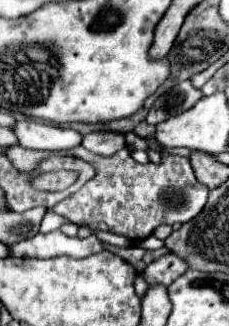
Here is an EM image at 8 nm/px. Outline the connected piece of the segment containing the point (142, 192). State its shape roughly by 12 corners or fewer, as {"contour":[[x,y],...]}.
{"contour":[[99,157],[93,181],[53,207],[73,223],[141,241],[191,221],[207,187],[187,157]]}

